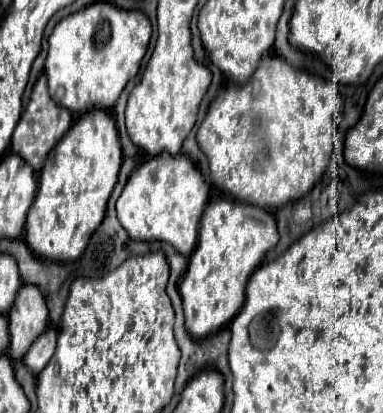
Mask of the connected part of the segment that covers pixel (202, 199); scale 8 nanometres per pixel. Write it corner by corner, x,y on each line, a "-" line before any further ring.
160,153
160,157
152,157
144,161
128,179
118,203
118,221
126,229
132,239
140,241
166,241
178,253
190,255
196,247
198,239
198,219
208,203
210,189
190,161
186,153
176,157
168,157
168,153

